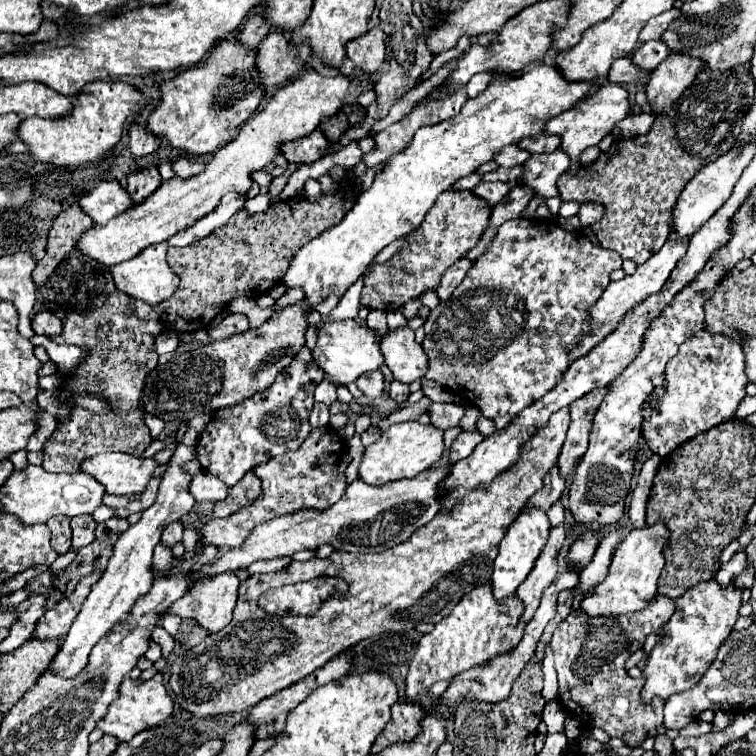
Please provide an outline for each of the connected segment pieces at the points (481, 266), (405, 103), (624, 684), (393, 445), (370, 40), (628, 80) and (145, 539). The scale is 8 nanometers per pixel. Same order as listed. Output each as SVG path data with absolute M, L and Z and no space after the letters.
M518 218L516 222L504 222L504 226L500 226L494 242L490 244L490 248L482 256L478 256L478 260L468 270L464 282L454 290L454 294L450 296L450 300L442 302L438 308L434 308L430 312L430 316L428 316L426 324L424 324L426 340L422 342L422 348L424 348L424 352L430 358L426 378L436 380L438 384L442 384L444 388L448 388L458 398L462 398L462 400L466 398L468 402L472 402L474 406L478 406L480 412L482 412L482 416L494 420L494 424L496 424L498 430L504 428L504 426L508 426L508 422L512 422L512 418L520 410L524 410L526 406L530 406L534 400L542 398L548 390L552 390L552 386L556 386L556 382L560 382L560 378L564 376L564 370L568 370L570 352L574 348L578 348L580 336L590 334L590 328L588 328L588 308L596 304L596 300L600 298L600 294L608 286L610 272L612 270L618 270L620 266L622 266L622 258L616 252L606 250L602 246L594 246L586 238L586 234L582 234L582 232L568 232L568 230L560 228L558 224L554 224L554 222L544 224L544 222L528 220L528 218Z
M456 58L456 60L452 60L452 62L446 62L436 74L432 74L432 76L430 76L428 80L424 80L420 86L416 86L414 90L410 90L402 100L398 100L398 102L392 106L392 110L390 110L388 118L386 118L386 124L406 118L408 112L414 108L416 102L420 102L424 96L430 94L430 90L434 90L438 84L444 82L444 78L456 68L456 62L458 62L458 60L460 60L460 58Z
M656 596L640 614L626 614L620 618L588 618L582 610L572 612L552 636L552 652L558 672L558 700L560 702L586 702L586 716L594 718L594 726L606 730L610 736L622 738L626 746L642 746L648 732L656 730L662 722L662 702L654 700L644 706L640 702L640 688L644 678L628 676L624 664L634 650L644 646L648 634L658 632L672 616L676 602L672 598Z
M404 422L404 424L392 424L382 436L366 448L362 464L360 464L360 478L366 484L386 484L392 480L402 478L414 478L416 474L432 468L444 452L444 430L432 426L432 424L420 424L420 422Z
M372 28L364 36L348 42L346 54L364 74L374 74L380 70L386 58L384 42L386 42L384 32L380 28Z
M632 56L626 58L618 58L616 62L612 62L610 72L608 72L608 82L616 82L616 84L632 84L636 80L640 80L644 72L632 62Z
M182 440L178 442L172 458L168 460L168 470L164 470L164 478L160 482L160 490L158 490L158 498L156 502L142 512L142 518L138 524L130 526L116 542L114 546L114 554L108 562L106 572L102 574L102 578L96 582L96 586L92 586L90 596L86 598L86 602L82 604L80 614L76 616L64 644L60 646L58 654L54 656L52 664L50 664L50 672L52 674L60 674L62 678L72 678L76 676L88 662L88 654L94 648L96 642L100 642L100 638L104 638L104 634L108 634L108 630L112 630L112 626L118 626L124 618L128 618L132 606L136 604L136 600L146 594L152 588L154 576L152 576L152 552L154 546L160 542L160 534L162 530L176 520L182 520L182 516L186 516L192 506L196 504L194 498L188 492L188 486L192 482L192 476L184 470L184 464L196 460L196 454L192 448L188 448Z

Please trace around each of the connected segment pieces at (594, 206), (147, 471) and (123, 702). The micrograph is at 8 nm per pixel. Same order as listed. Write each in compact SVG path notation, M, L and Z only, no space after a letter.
M586 202L586 204L580 206L580 212L578 212L578 218L580 218L582 226L592 226L602 216L604 216L604 206L600 206L598 202Z
M118 452L88 458L80 470L96 478L108 494L140 494L152 480L156 466L160 466L156 458Z
M158 672L154 678L150 678L146 682L126 678L120 684L120 696L116 698L116 702L112 702L112 706L108 706L108 714L104 716L104 720L98 722L98 728L104 734L116 736L120 742L128 742L138 732L142 732L146 728L154 728L160 722L164 722L168 716L172 716L172 712L174 712L174 702L170 700L170 696L166 692L162 672Z

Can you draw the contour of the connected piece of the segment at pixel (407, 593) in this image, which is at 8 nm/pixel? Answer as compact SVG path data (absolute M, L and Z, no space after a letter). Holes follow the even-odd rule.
M558 410L552 414L548 424L540 428L532 440L530 448L528 442L520 454L520 462L506 470L490 484L490 488L478 488L468 494L462 502L458 502L448 514L436 514L432 522L416 530L406 542L382 552L382 554L350 554L344 550L334 550L328 558L312 558L306 562L292 562L288 568L270 574L254 574L240 586L238 604L234 608L232 622L224 626L224 630L210 634L204 642L194 646L184 658L176 658L172 664L170 686L178 696L178 702L184 710L192 712L194 716L216 716L216 714L232 714L244 712L256 706L262 698L276 694L278 690L298 682L300 678L312 674L316 668L324 666L328 660L338 656L340 652L348 650L350 646L358 644L364 638L380 636L384 632L404 632L416 628L420 622L440 622L452 612L452 606L464 598L464 594L472 592L476 586L488 584L492 576L494 558L498 554L498 546L514 522L520 516L522 508L526 506L528 498L544 486L544 476L556 466L560 456L560 446L564 444L564 434L568 430L570 410ZM316 576L338 576L348 582L350 592L346 596L336 596L322 604L322 608L312 618L284 618L284 616L270 616L258 608L258 598L264 590L272 586L294 584L302 580L312 580Z

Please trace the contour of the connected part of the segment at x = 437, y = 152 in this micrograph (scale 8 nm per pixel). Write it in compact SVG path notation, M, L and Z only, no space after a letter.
M538 64L530 72L524 72L516 78L506 78L506 80L492 80L490 86L480 92L476 98L466 100L462 106L460 114L454 118L448 118L444 122L438 122L434 126L422 126L416 130L410 146L394 156L390 156L384 162L384 170L376 172L374 184L370 190L362 192L356 200L354 206L348 210L348 214L342 218L340 224L334 228L322 232L318 238L310 240L298 254L294 256L288 272L284 274L284 284L288 288L300 286L306 292L306 300L314 310L318 310L322 316L328 316L332 308L340 302L344 292L358 280L358 276L368 268L372 258L386 248L390 242L396 238L408 234L410 230L418 228L426 216L426 212L434 206L436 198L450 190L456 180L462 176L468 176L478 170L484 162L490 162L496 158L496 154L508 146L516 144L522 138L530 134L542 134L548 118L554 118L556 114L566 112L568 108L574 106L576 100L586 96L592 90L592 82L568 82L562 74L562 70L554 64Z

